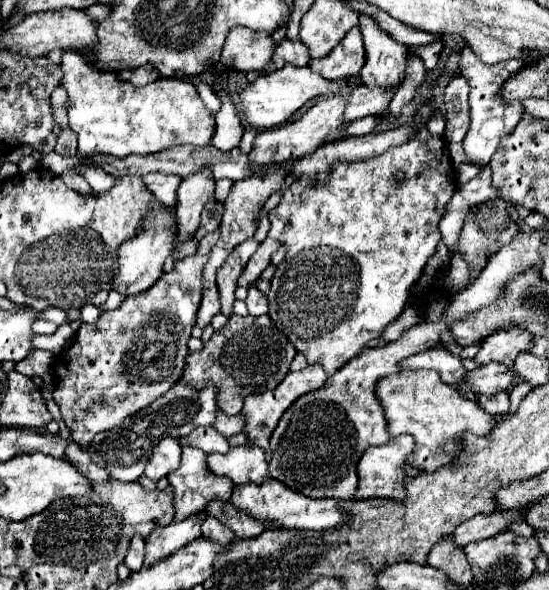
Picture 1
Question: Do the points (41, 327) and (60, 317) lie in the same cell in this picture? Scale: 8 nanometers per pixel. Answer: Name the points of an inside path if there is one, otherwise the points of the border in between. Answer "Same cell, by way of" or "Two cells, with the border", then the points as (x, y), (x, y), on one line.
Two cells, with the border (35, 320), (45, 319), (46, 321), (51, 321), (52, 323), (55, 323), (55, 325), (59, 326)

